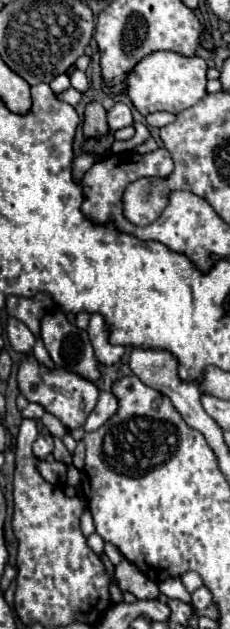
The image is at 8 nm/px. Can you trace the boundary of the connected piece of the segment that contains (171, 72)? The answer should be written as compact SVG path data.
M156 51L144 57L144 61L138 61L136 69L128 73L126 95L142 115L148 115L154 111L168 111L178 115L184 109L196 105L206 95L206 81L208 81L206 71L208 71L208 65L198 55L184 57L174 51Z

